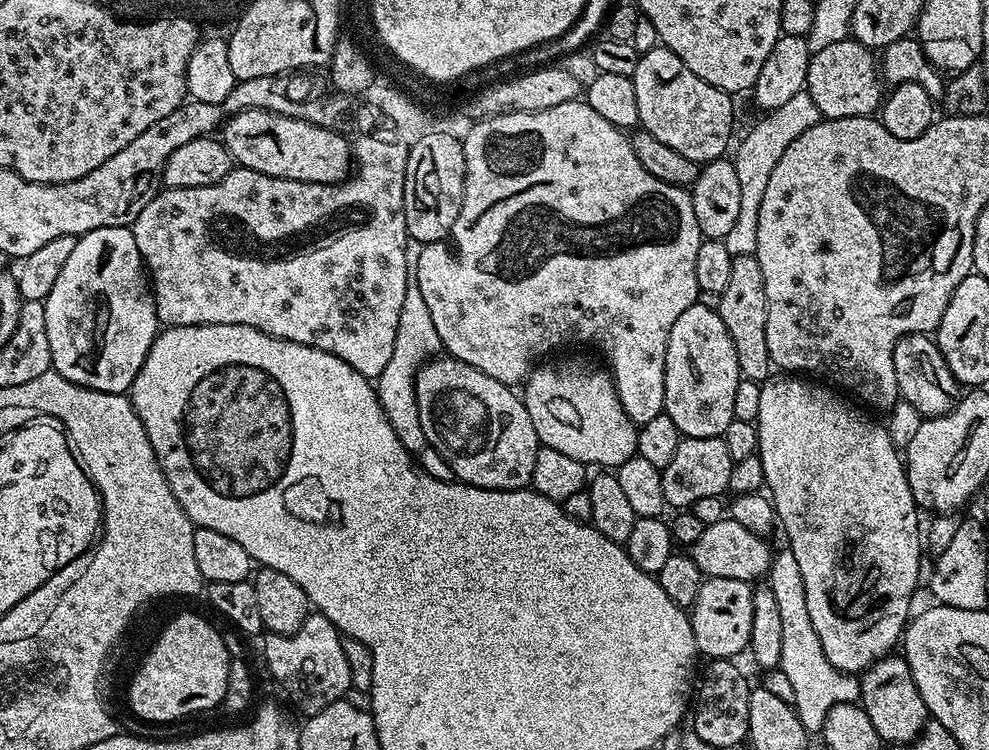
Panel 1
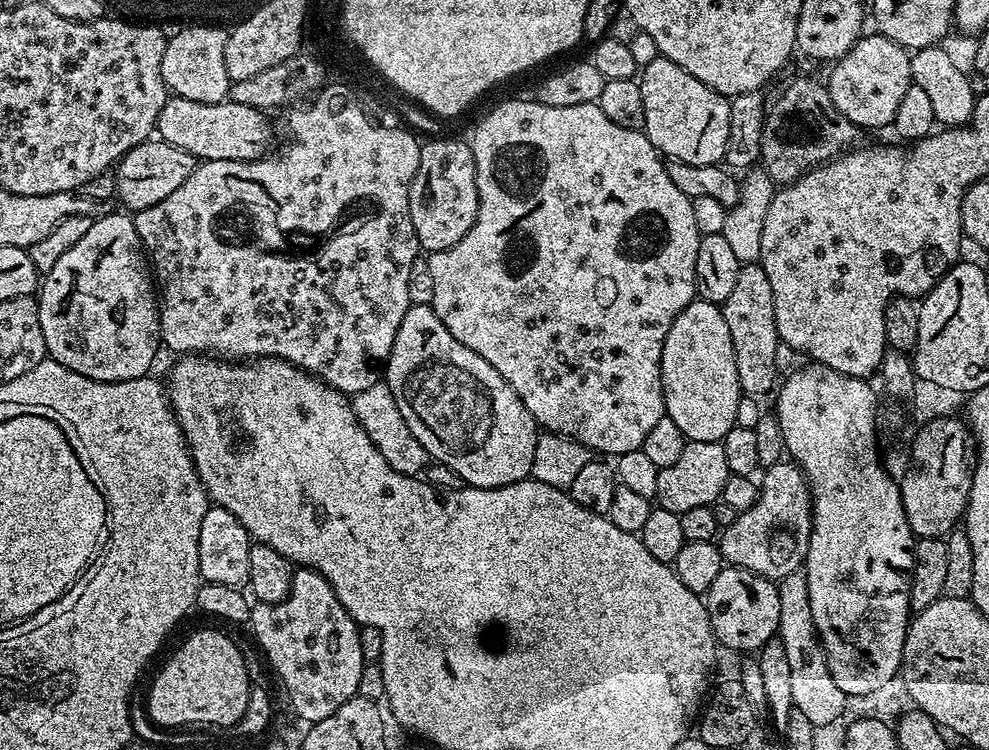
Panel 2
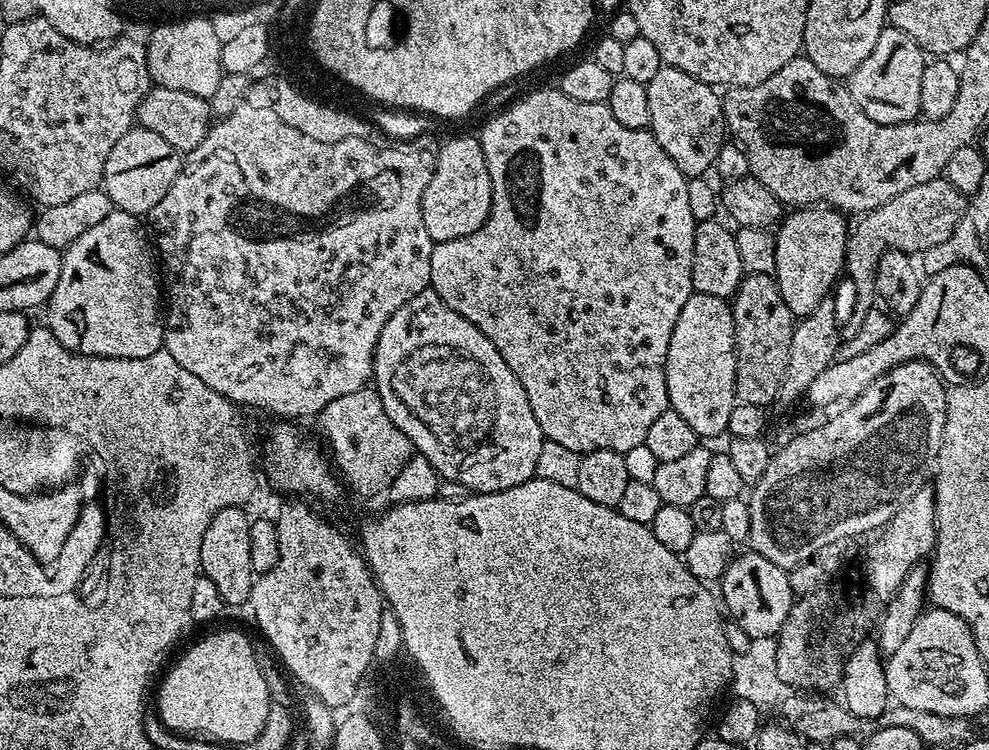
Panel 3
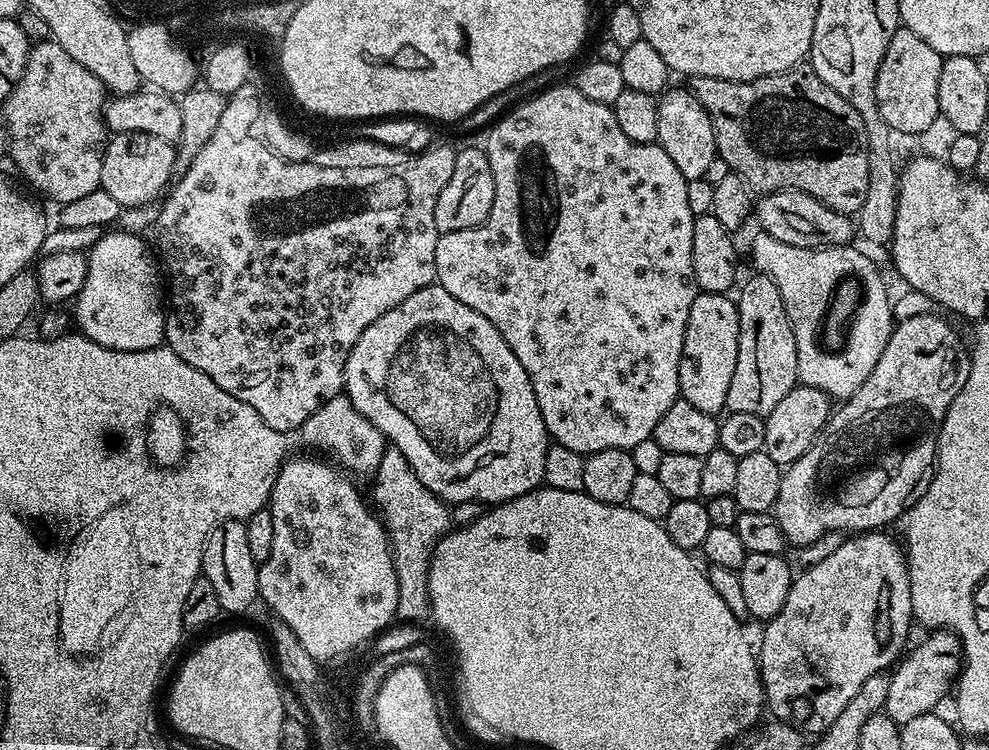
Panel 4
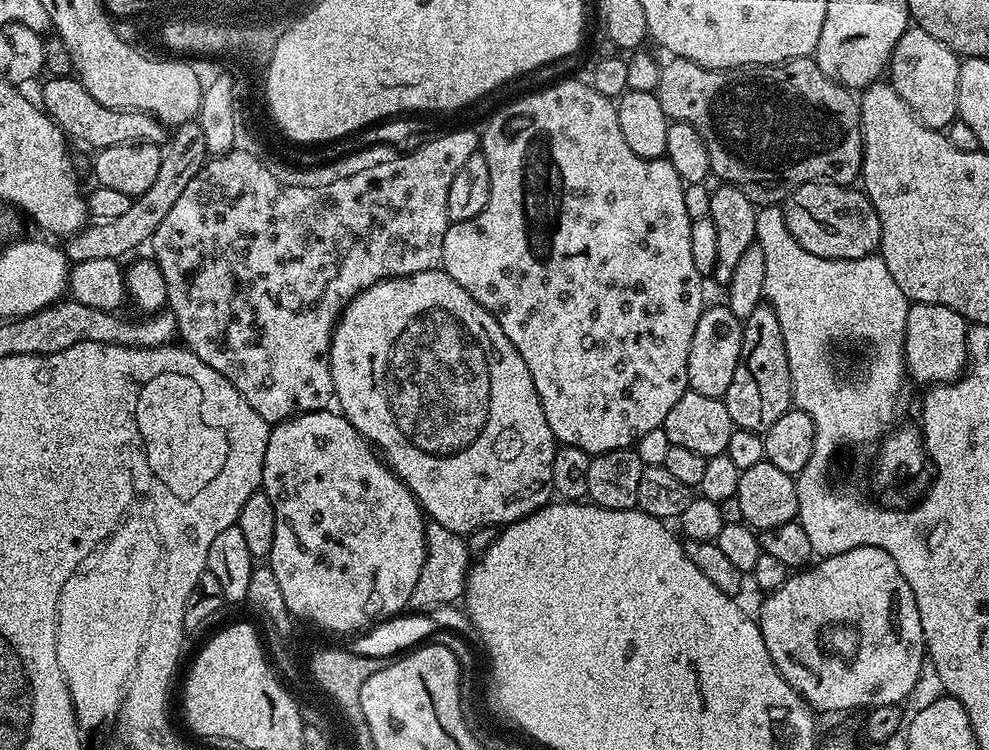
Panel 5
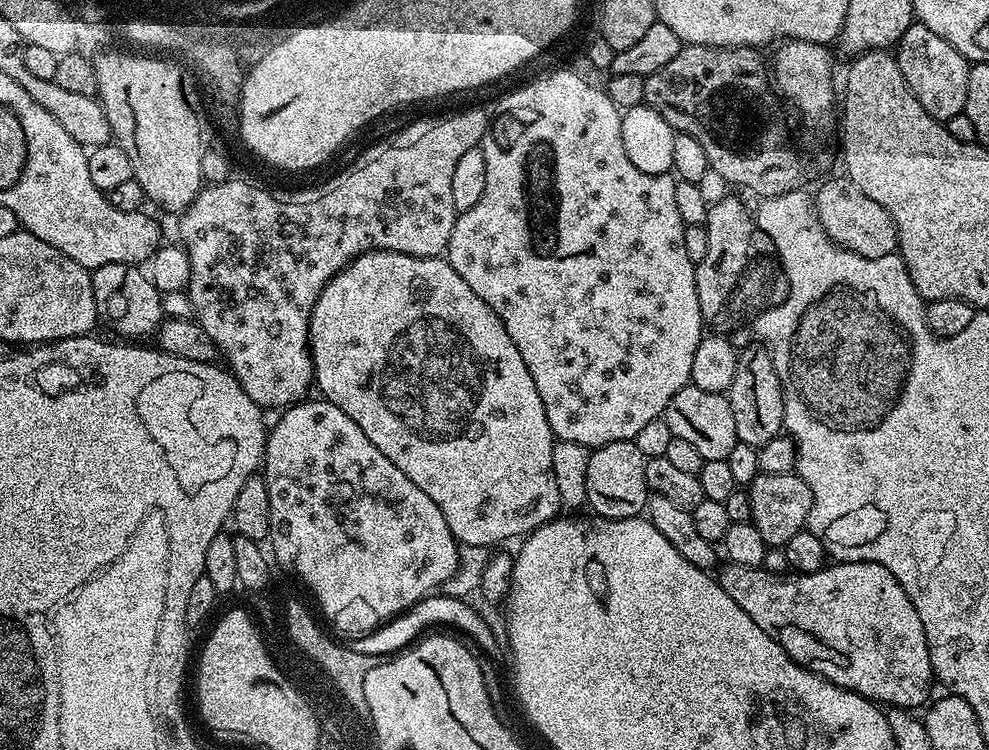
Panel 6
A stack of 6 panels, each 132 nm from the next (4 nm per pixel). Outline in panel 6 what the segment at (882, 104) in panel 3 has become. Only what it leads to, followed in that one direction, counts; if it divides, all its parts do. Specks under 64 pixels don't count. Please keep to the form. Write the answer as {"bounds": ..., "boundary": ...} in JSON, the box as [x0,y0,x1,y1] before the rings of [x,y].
{"bounds":[894,22,970,122],"boundary":[[[913,22],[906,34],[902,34],[899,44],[895,45],[894,55],[898,70],[902,70],[902,78],[906,78],[906,86],[910,86],[914,98],[922,102],[922,110],[926,110],[926,114],[946,122],[964,111],[970,61],[950,46],[946,38],[938,38],[938,34],[934,34],[934,30],[925,24]]]}

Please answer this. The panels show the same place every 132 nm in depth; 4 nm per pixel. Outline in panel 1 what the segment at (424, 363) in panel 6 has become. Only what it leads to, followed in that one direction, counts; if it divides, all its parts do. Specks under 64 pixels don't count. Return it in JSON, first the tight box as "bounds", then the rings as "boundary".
{"bounds":[416,354,542,490],"boundary":[[[447,354],[429,359],[420,368],[416,376],[416,401],[418,418],[422,418],[422,430],[426,430],[428,447],[438,450],[438,454],[450,462],[450,470],[454,470],[459,483],[490,490],[514,490],[531,485],[534,458],[538,458],[542,445],[523,399],[512,392],[515,391],[509,385]]]}

